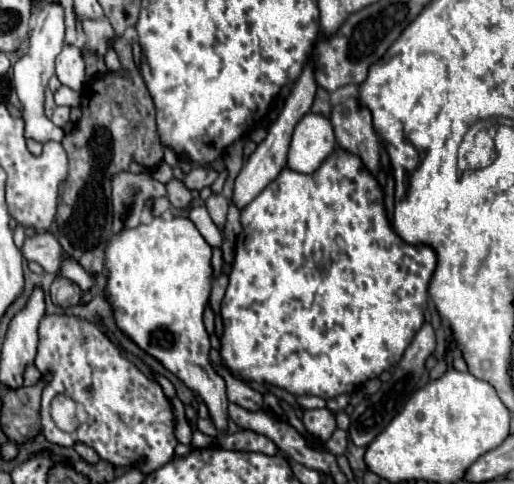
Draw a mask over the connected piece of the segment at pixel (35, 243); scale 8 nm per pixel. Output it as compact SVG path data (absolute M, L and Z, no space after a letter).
M48 231L26 237L24 247L22 247L22 255L28 261L40 263L44 267L44 271L48 271L48 273L58 273L64 257L66 257L58 239Z

